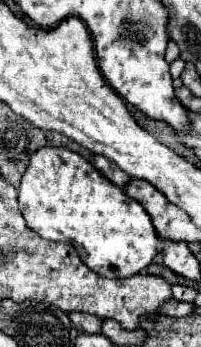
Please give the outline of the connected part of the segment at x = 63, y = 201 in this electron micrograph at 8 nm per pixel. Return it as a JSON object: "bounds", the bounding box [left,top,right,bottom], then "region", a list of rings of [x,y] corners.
{"bounds":[17,147,159,277],"region":[[[69,147],[37,149],[17,193],[27,227],[43,239],[73,243],[81,261],[101,277],[131,277],[149,267],[157,255],[159,239],[141,203],[113,187],[93,163]]]}

